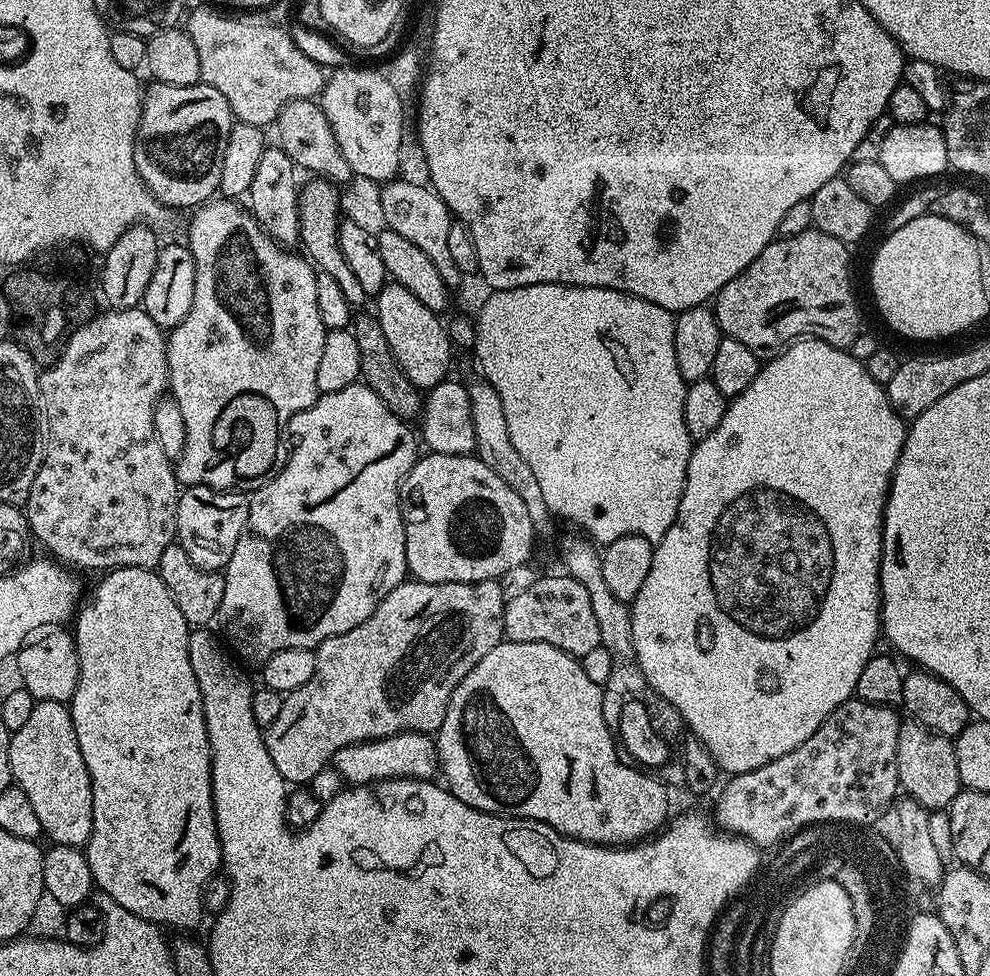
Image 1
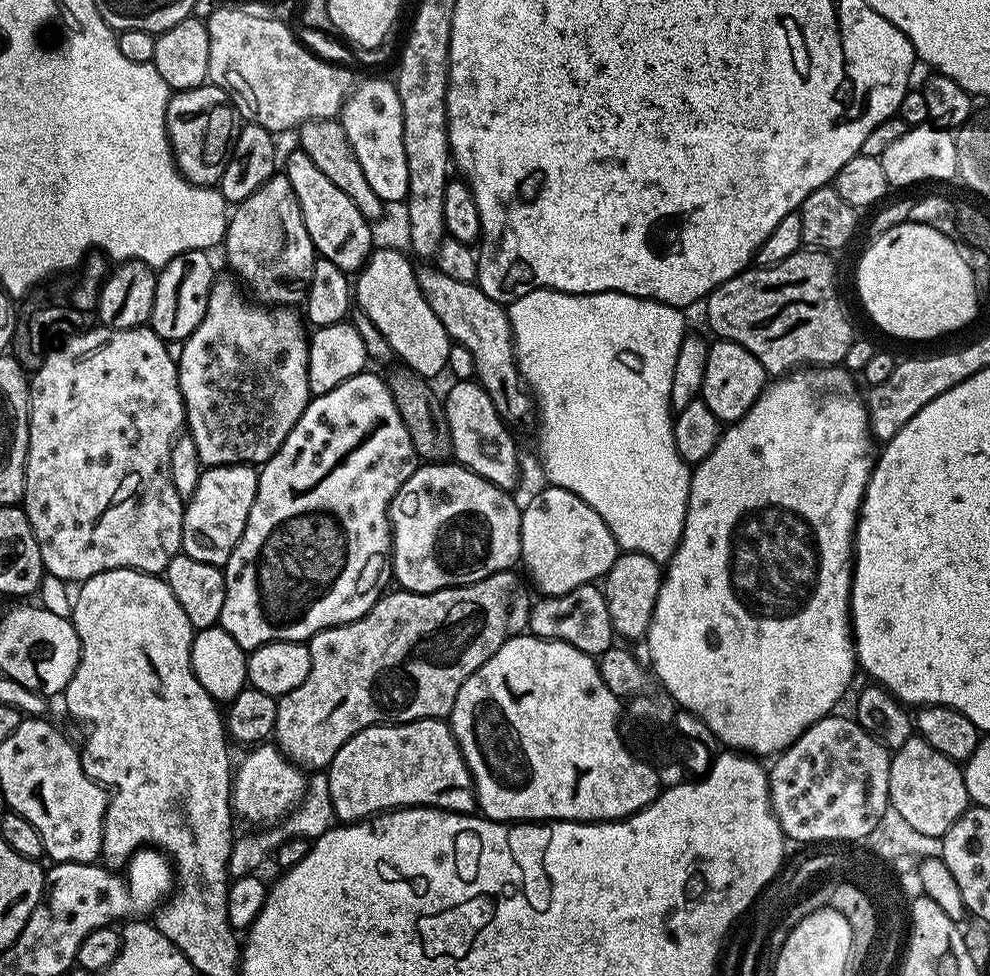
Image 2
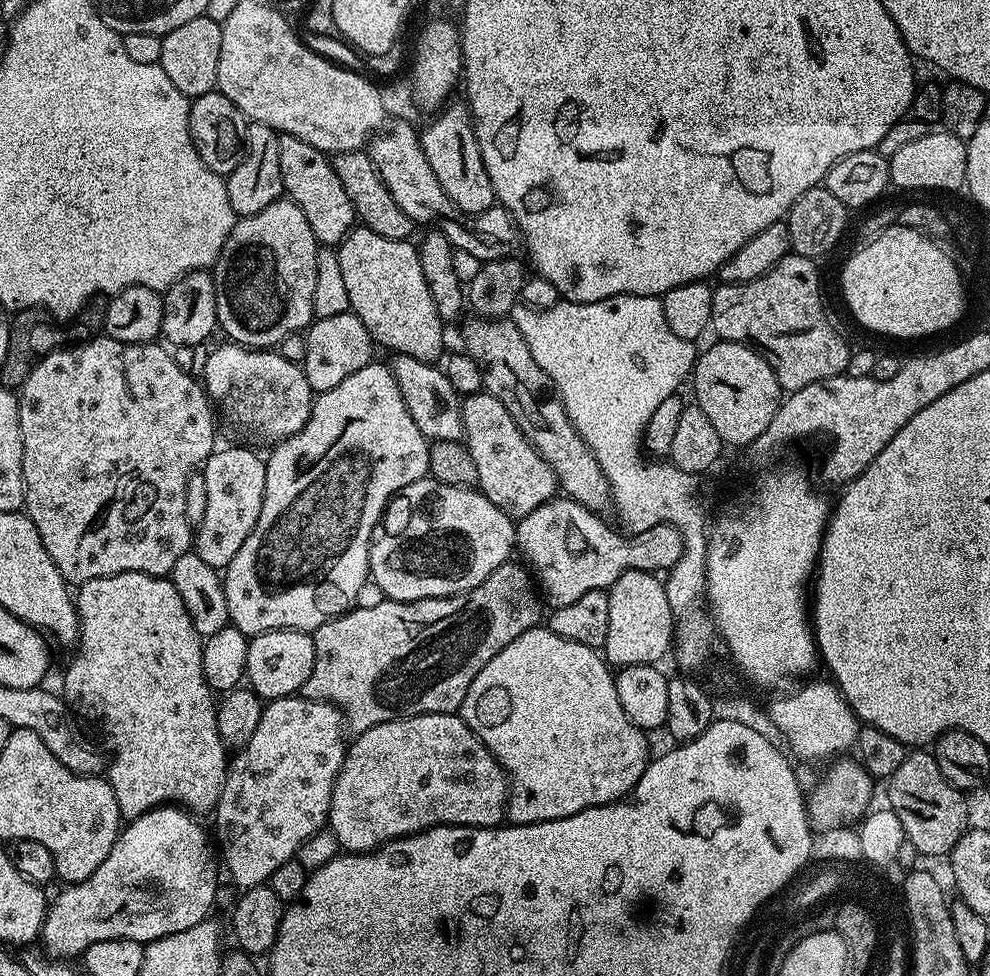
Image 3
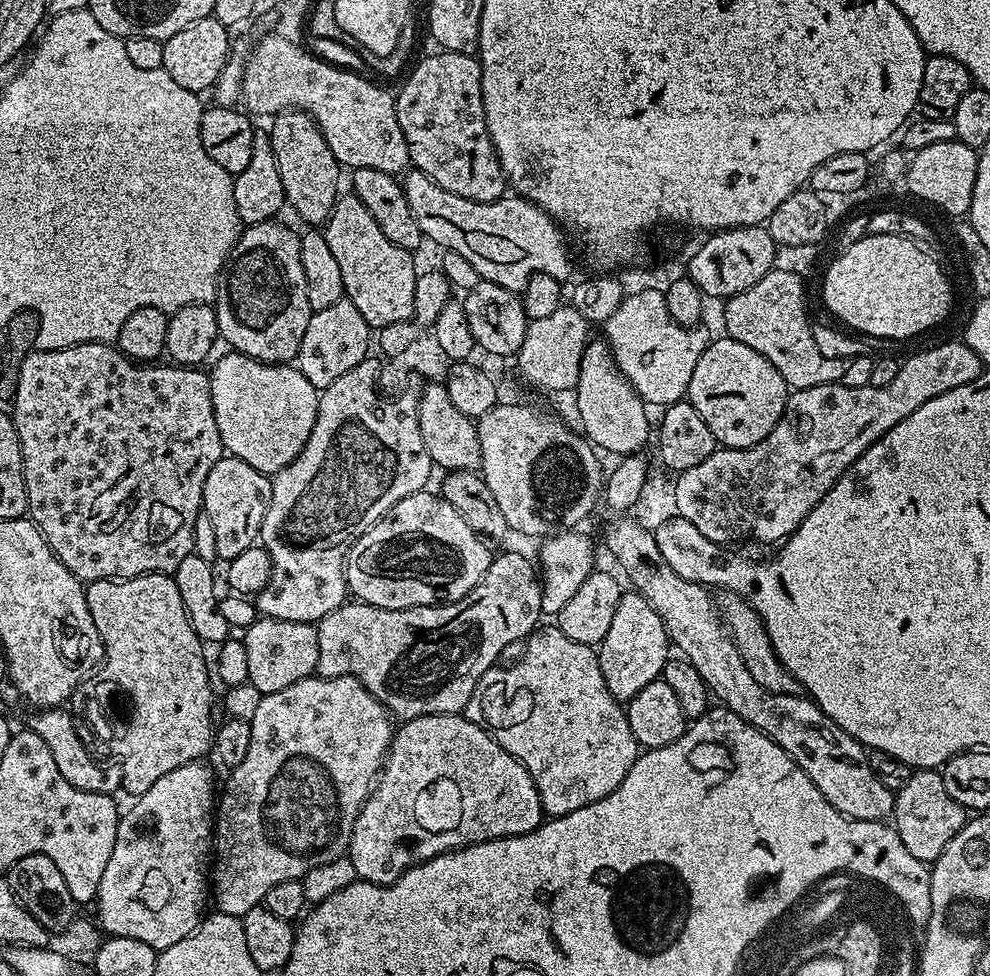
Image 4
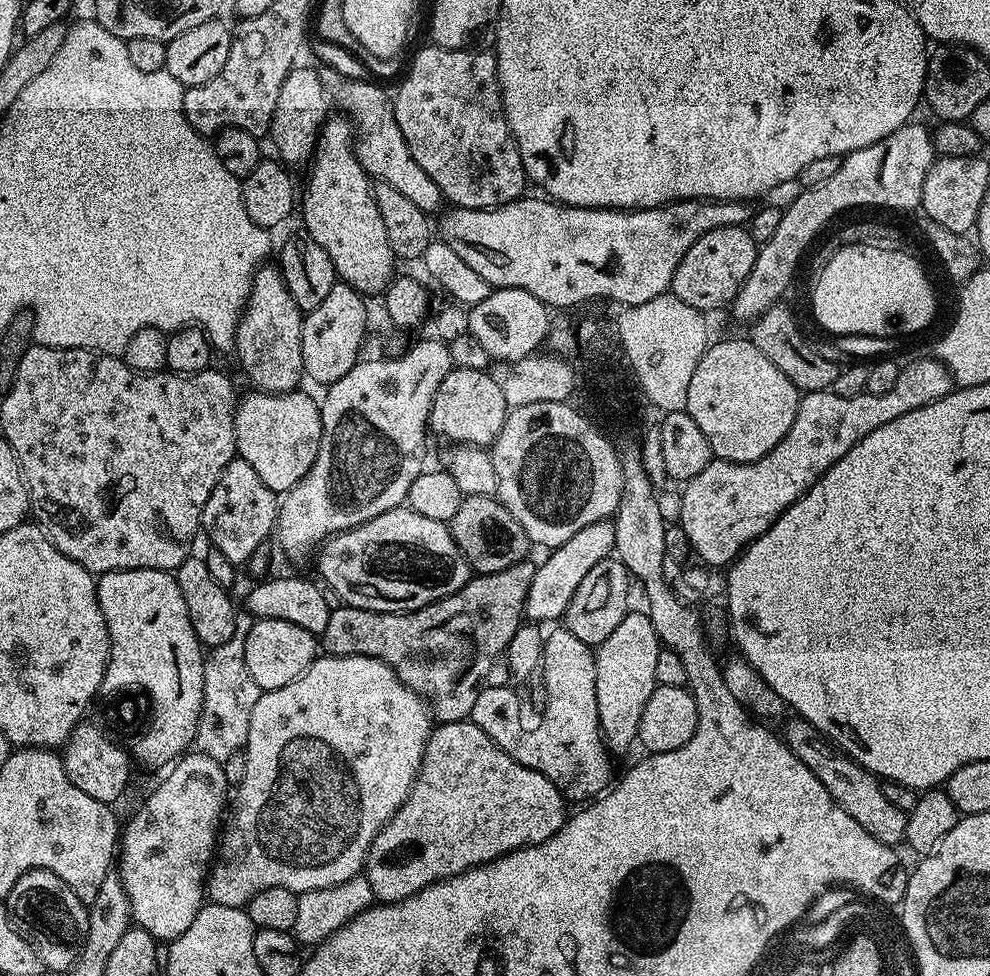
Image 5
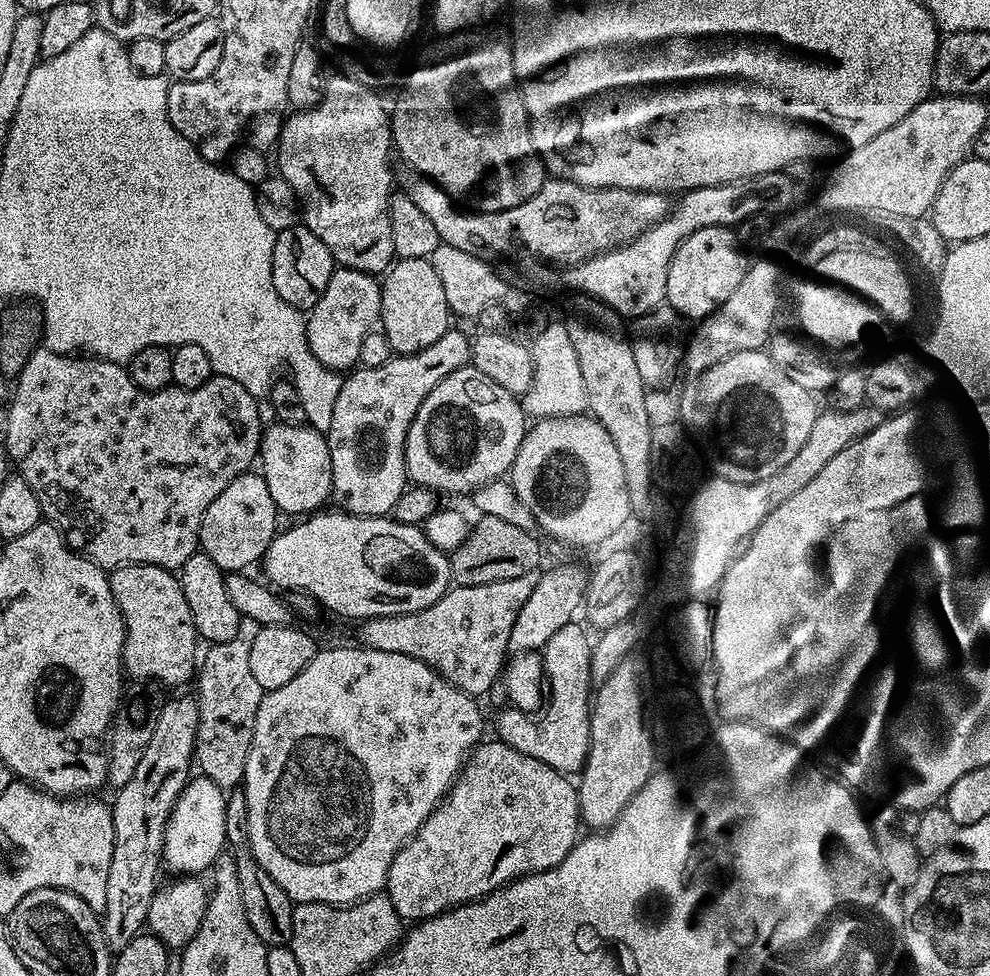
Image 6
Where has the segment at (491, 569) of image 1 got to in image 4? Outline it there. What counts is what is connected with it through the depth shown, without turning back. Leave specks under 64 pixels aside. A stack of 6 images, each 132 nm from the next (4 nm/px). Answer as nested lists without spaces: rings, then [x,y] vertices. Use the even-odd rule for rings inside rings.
[[[432,490],[415,492],[399,500],[381,520],[366,530],[366,534],[362,534],[362,538],[354,542],[344,566],[348,591],[359,603],[386,610],[449,604],[466,595],[491,566],[494,552],[484,544],[487,544],[485,537],[479,536],[443,496]]]

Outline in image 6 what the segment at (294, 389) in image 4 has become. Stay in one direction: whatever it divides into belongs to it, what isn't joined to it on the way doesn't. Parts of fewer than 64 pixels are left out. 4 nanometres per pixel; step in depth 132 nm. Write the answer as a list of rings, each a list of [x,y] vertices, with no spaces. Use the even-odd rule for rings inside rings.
[[[274,422],[262,433],[258,453],[260,475],[269,487],[277,511],[306,516],[328,502],[332,492],[332,467],[327,437],[312,425]]]

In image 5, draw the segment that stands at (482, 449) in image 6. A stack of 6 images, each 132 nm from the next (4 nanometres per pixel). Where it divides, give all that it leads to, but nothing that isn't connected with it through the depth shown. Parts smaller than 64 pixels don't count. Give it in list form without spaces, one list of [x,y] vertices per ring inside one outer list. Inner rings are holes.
[[[453,368],[444,375],[444,381],[434,394],[428,426],[433,437],[441,436],[452,444],[491,446],[498,438],[509,414],[508,403],[500,389],[501,381],[488,370]]]

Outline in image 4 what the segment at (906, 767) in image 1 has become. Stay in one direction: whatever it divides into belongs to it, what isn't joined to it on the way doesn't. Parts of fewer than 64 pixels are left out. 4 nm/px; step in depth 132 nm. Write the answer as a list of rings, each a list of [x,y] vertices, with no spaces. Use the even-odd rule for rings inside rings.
[[[931,768],[913,771],[909,781],[894,792],[894,827],[900,833],[902,846],[906,846],[906,850],[920,861],[935,862],[965,822],[966,810],[950,798],[939,771]]]

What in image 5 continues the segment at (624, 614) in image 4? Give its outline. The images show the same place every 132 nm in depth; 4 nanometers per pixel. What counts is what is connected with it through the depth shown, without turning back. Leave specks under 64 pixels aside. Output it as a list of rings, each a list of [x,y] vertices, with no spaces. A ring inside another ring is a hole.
[[[644,610],[629,611],[610,633],[610,638],[595,649],[598,722],[609,753],[624,752],[637,743],[642,710],[658,685],[655,674],[661,649],[656,626]]]

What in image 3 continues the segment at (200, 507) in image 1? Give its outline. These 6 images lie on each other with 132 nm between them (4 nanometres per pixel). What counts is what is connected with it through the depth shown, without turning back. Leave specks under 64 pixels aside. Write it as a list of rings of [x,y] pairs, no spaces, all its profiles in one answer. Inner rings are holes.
[[[251,447],[224,448],[213,451],[202,465],[206,482],[206,515],[194,532],[194,551],[202,562],[218,570],[227,568],[228,563],[242,550],[242,542],[250,538],[258,514],[262,514],[262,498],[266,490],[266,460],[263,455],[251,452]]]

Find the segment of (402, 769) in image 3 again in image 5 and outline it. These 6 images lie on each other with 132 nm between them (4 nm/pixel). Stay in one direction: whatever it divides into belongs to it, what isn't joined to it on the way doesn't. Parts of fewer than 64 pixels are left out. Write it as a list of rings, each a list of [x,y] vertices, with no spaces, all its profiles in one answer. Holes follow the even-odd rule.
[[[471,719],[437,723],[426,742],[424,757],[406,802],[402,802],[394,818],[377,834],[368,851],[366,875],[372,895],[377,901],[393,904],[440,880],[489,864],[499,856],[546,842],[564,825],[564,807],[563,794],[546,774],[538,774],[538,770],[530,770],[510,758]]]

